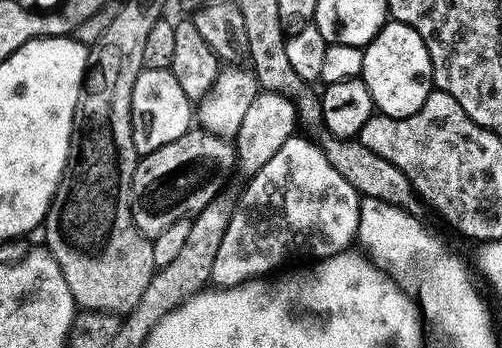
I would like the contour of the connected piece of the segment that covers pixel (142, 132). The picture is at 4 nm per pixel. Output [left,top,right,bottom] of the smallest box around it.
[132,67,194,156]

